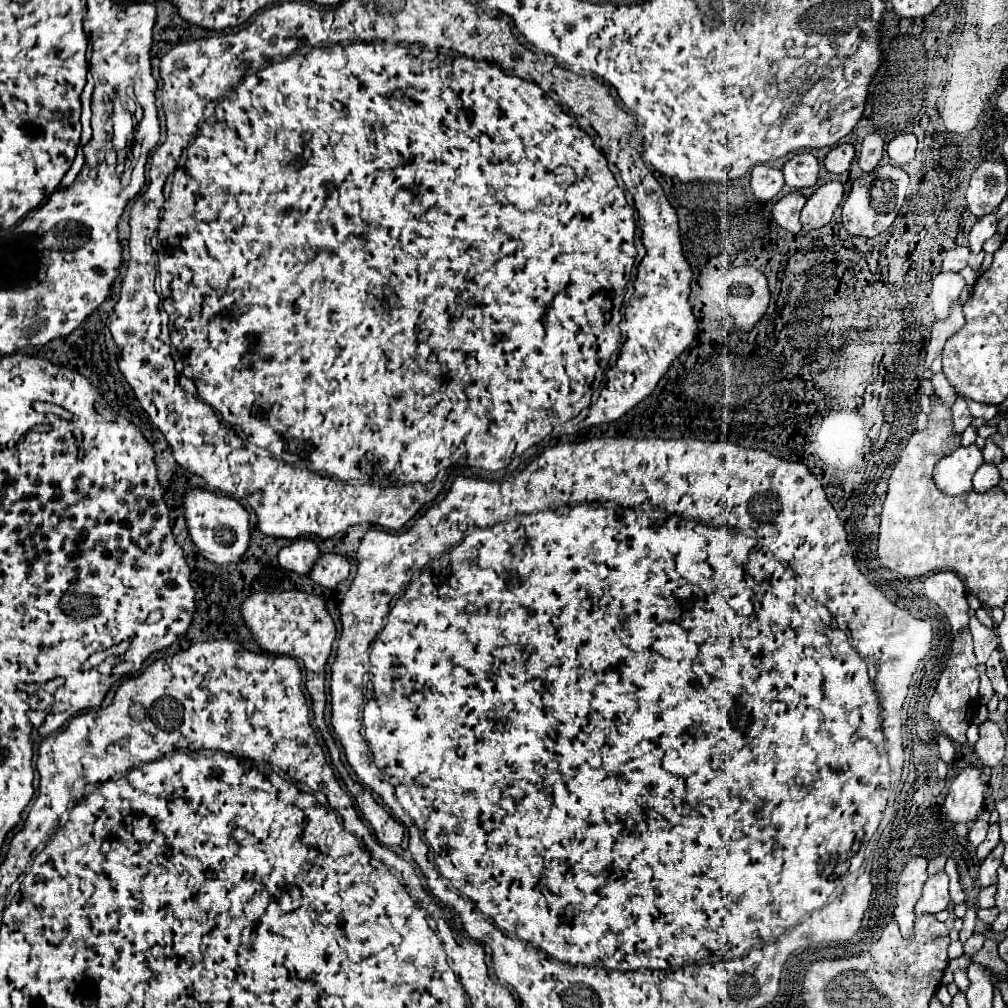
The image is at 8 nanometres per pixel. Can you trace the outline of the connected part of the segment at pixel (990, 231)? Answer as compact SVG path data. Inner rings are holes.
M990 213L990 215L984 215L970 231L970 249L972 253L980 253L982 251L982 245L986 239L990 239L994 233L996 233L996 215Z

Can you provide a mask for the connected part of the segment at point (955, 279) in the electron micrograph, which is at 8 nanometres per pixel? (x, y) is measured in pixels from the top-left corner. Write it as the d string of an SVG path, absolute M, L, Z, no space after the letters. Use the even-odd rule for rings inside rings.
M938 273L932 279L930 301L934 305L936 319L946 319L950 315L950 307L958 299L964 285L966 281L962 279L960 273Z

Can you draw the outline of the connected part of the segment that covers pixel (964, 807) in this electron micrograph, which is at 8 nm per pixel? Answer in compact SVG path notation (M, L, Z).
M966 767L952 781L948 797L944 801L946 815L952 823L972 823L982 811L984 783L978 767Z

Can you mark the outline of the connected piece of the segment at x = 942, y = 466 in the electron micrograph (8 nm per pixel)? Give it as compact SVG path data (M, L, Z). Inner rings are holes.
M976 445L960 446L936 463L934 481L948 495L968 493L972 489L972 477L982 461L982 451Z

